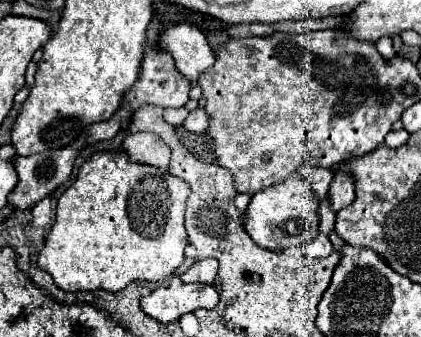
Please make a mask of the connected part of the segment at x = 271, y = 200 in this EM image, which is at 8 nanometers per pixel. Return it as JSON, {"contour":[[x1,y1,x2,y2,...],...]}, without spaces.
{"contour":[[293,175,251,197,245,213,245,231,259,247,269,251,283,251,293,245,307,245,319,233,319,221,319,199,311,181,303,175]]}

